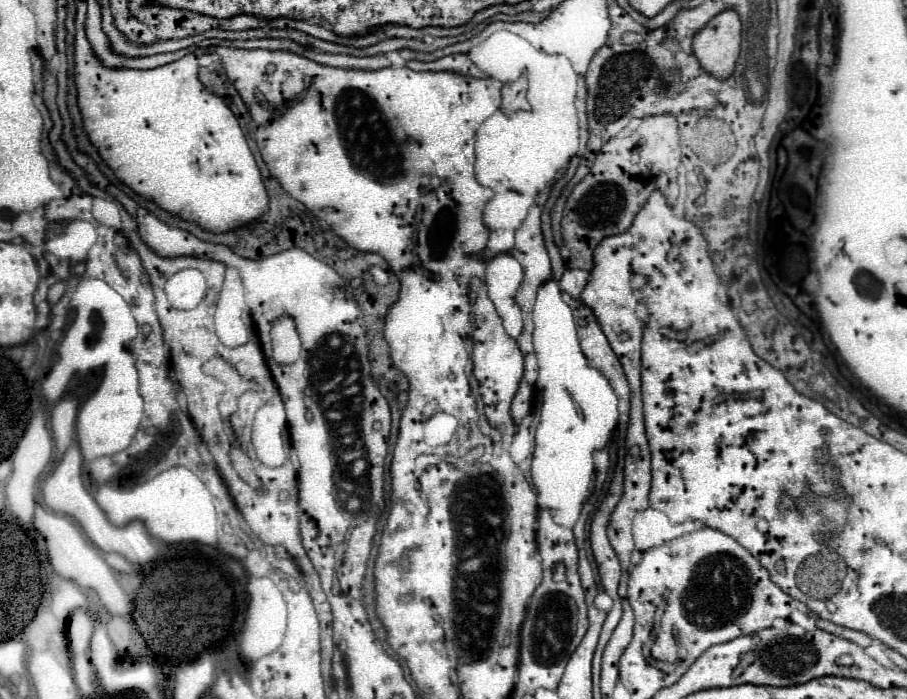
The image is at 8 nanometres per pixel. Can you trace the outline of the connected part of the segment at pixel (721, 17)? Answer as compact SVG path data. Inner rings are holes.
M731 9L713 17L705 29L693 39L693 53L709 75L727 79L737 63L741 45L741 23L739 15Z

